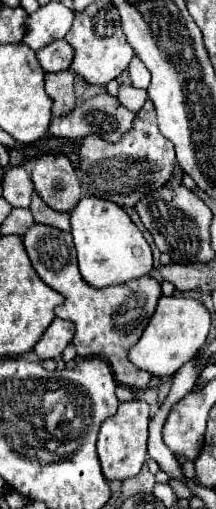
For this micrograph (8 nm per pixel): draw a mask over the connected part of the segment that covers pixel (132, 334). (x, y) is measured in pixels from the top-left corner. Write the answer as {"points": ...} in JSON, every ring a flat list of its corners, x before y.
{"points":[[33,224,23,236,23,244,41,280,49,288,63,294,65,298,65,302,55,308,55,314,75,324,73,346,77,350,77,356,81,358,99,356,109,362,117,382,133,390,145,390,151,382,151,374,133,366,129,362,127,352,135,346,135,342,139,340,139,336,143,334,145,326,149,324,155,312,157,300,161,296,159,282,149,276,149,278,135,278,135,282,123,286,111,286,111,290,91,290,91,286,87,286,87,282,83,282,79,274,77,254,71,234,63,234,51,226]]}

